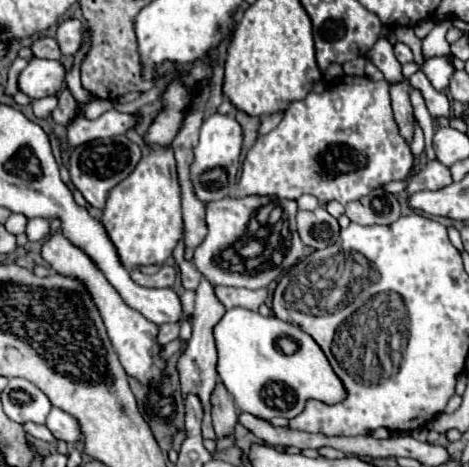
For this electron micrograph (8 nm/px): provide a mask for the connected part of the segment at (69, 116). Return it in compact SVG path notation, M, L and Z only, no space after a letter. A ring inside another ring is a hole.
M62 89L58 95L58 107L52 111L52 119L60 125L68 125L78 115L78 101L72 97L70 89Z

